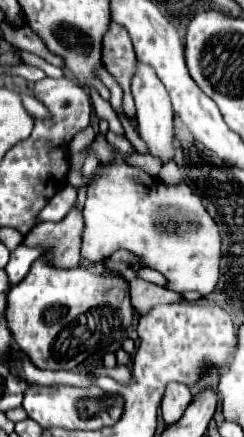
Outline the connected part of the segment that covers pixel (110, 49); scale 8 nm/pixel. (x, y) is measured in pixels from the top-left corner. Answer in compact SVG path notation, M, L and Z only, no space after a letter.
M111 23L109 31L105 33L103 43L103 63L105 69L117 77L117 81L123 87L123 113L125 117L135 117L135 103L131 95L131 79L137 71L137 57L131 45L131 39L125 29Z

